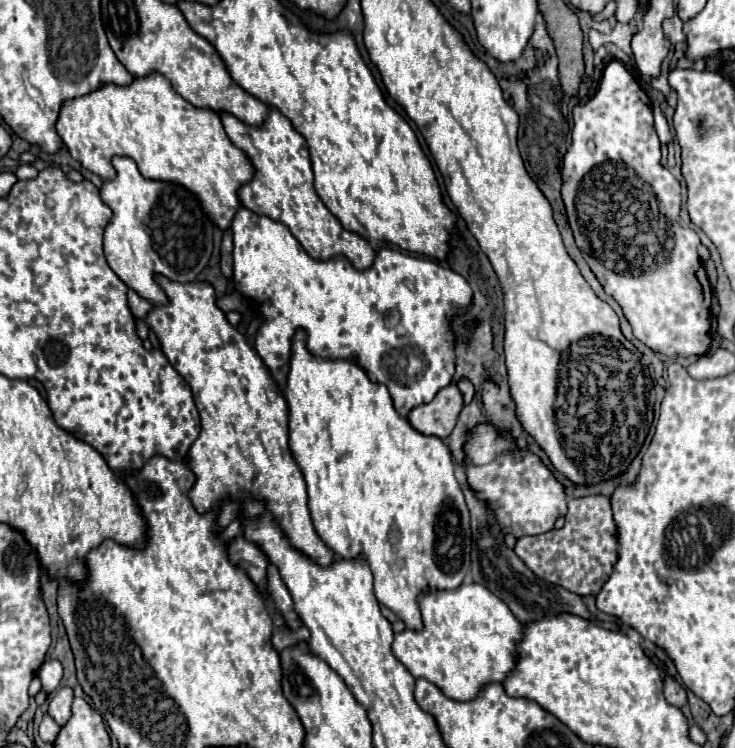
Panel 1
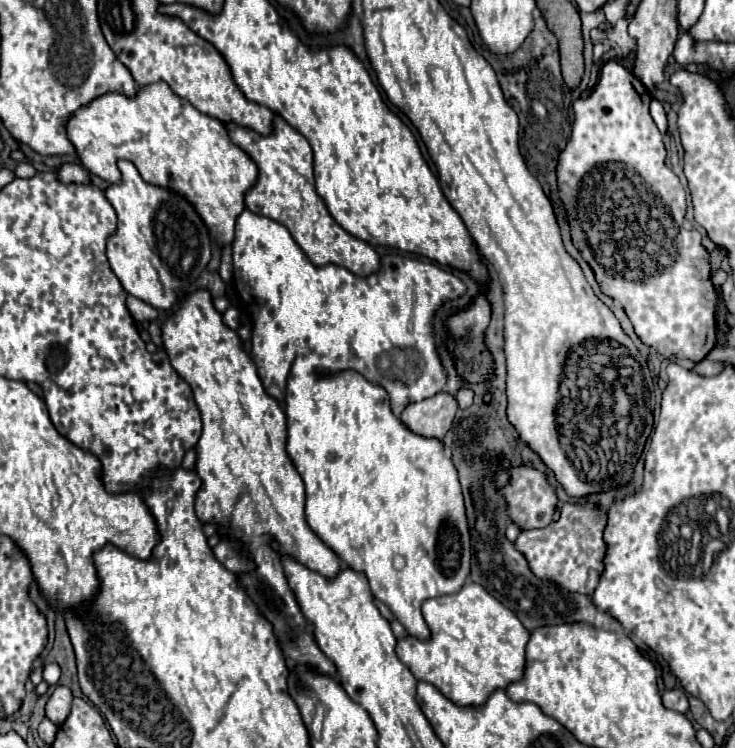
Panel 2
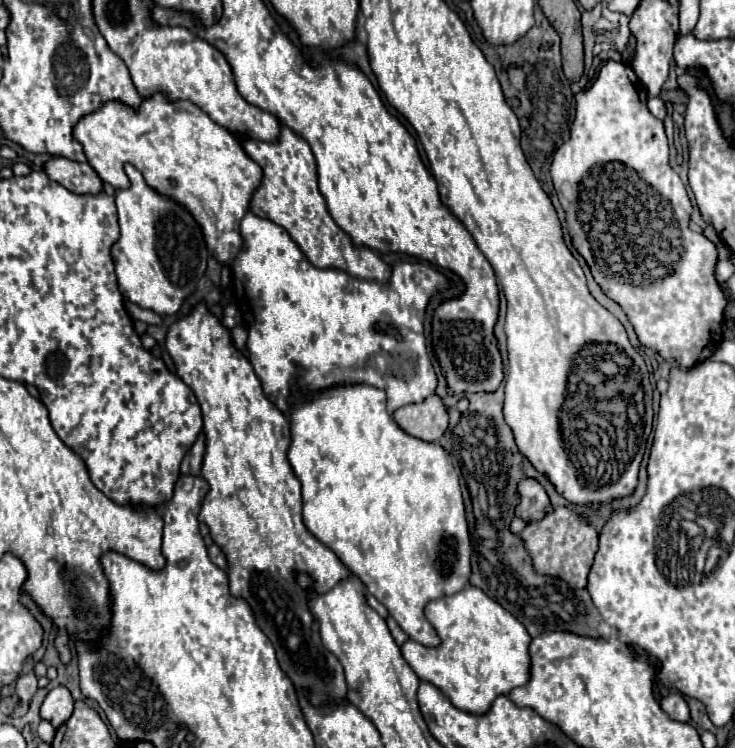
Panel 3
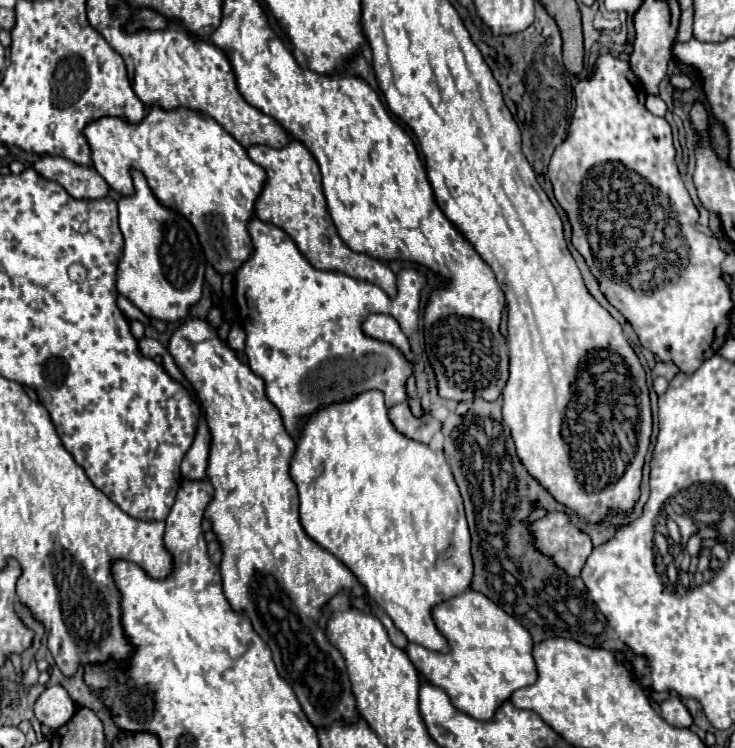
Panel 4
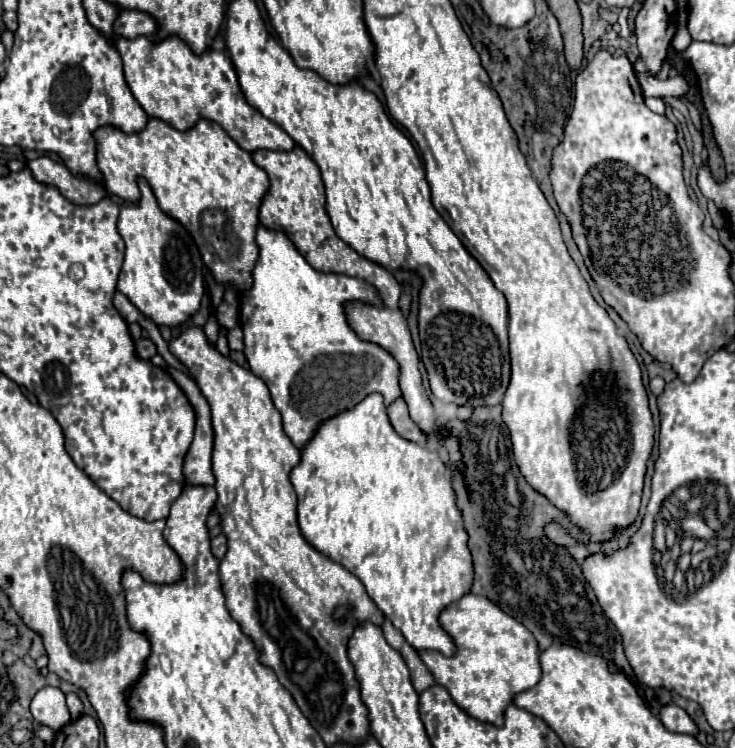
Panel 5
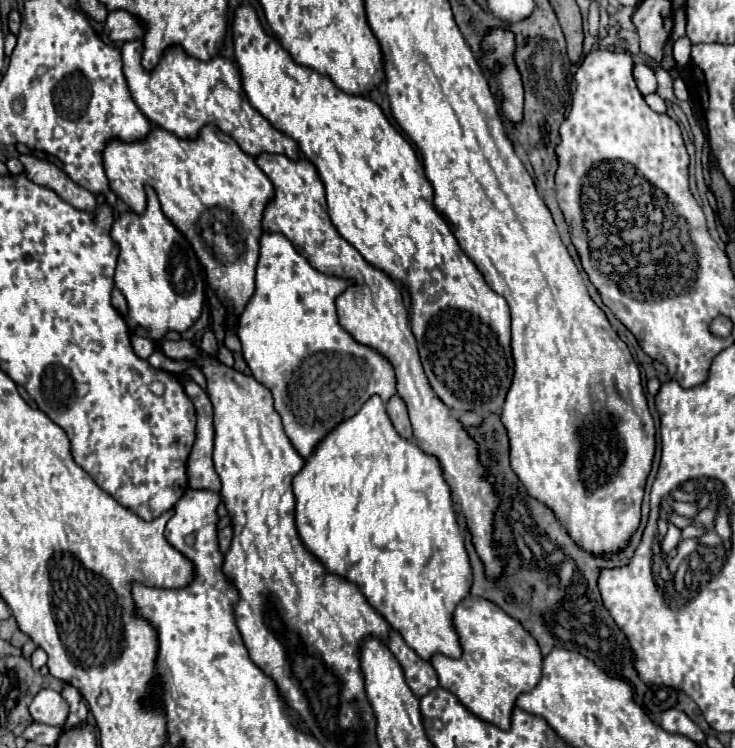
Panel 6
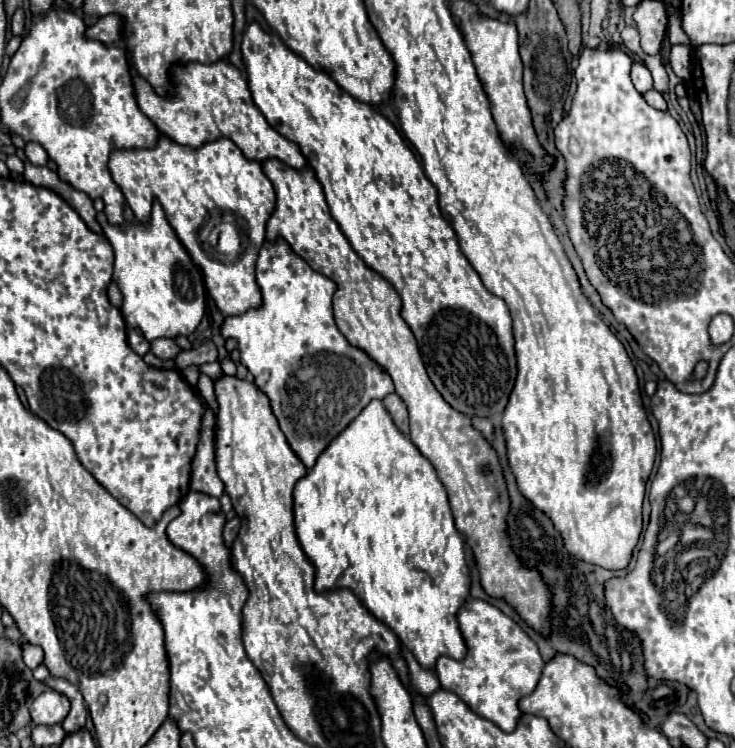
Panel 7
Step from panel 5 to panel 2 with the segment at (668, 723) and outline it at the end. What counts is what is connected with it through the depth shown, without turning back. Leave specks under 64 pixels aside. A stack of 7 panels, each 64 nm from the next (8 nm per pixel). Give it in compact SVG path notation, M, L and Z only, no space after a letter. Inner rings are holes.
M680 688L666 690L666 692L662 694L662 700L664 700L666 708L678 710L678 712L686 712L686 710L688 710L688 698L686 698L686 692L680 690Z

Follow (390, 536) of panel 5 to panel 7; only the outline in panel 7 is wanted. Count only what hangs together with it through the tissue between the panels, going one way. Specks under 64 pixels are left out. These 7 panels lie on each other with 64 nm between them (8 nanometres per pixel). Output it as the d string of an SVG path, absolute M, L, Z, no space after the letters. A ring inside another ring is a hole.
M372 400L324 448L324 452L318 456L314 466L296 482L296 486L294 486L294 524L296 524L296 534L298 534L298 540L300 540L300 546L302 546L302 550L306 552L306 556L312 560L312 564L316 568L316 588L318 588L318 592L324 592L324 590L330 590L330 588L350 588L378 620L382 620L388 628L394 630L394 634L402 640L402 644L406 648L412 650L412 654L416 656L416 660L424 668L434 668L434 660L438 660L438 656L449 656L456 660L462 660L462 656L466 656L466 644L462 644L462 634L458 632L458 622L454 620L458 608L466 602L468 592L470 592L470 572L468 572L468 566L466 566L464 538L454 526L452 510L450 510L450 504L448 504L448 494L446 494L446 488L442 486L442 482L436 474L436 468L430 464L430 460L426 456L422 456L422 452L414 446L414 442L410 438L406 438L394 426L390 414L386 412L386 408L380 400Z

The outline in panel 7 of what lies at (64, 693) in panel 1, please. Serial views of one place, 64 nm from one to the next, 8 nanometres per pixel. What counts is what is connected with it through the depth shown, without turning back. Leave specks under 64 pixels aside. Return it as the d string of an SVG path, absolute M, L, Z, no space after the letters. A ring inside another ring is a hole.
M56 690L42 692L30 706L30 716L34 724L62 724L68 716L70 702Z

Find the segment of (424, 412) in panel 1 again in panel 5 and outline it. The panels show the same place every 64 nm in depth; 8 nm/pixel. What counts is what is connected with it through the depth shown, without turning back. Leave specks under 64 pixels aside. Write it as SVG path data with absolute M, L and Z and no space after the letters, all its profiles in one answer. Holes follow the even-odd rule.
M402 398L394 400L394 404L388 406L388 418L394 426L394 430L406 438L406 440L412 440L412 442L418 442L418 444L426 444L426 434L410 420L408 416L408 408L406 408L406 402Z

